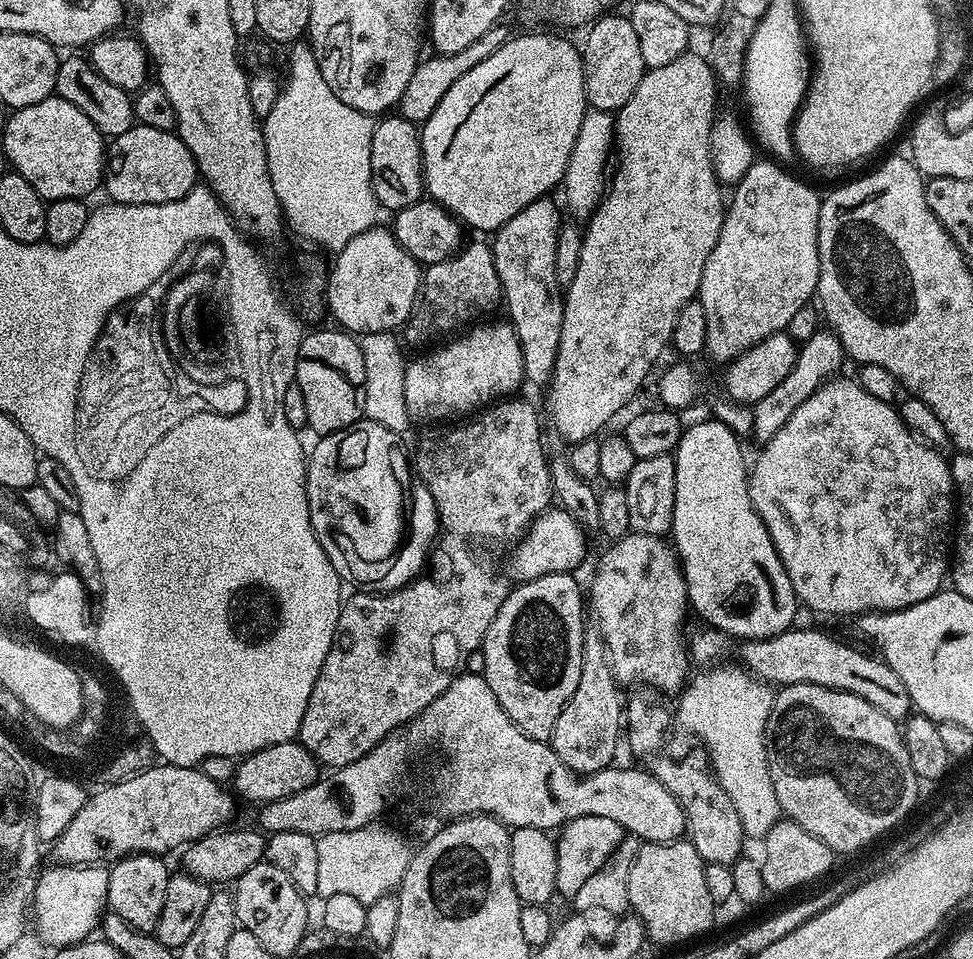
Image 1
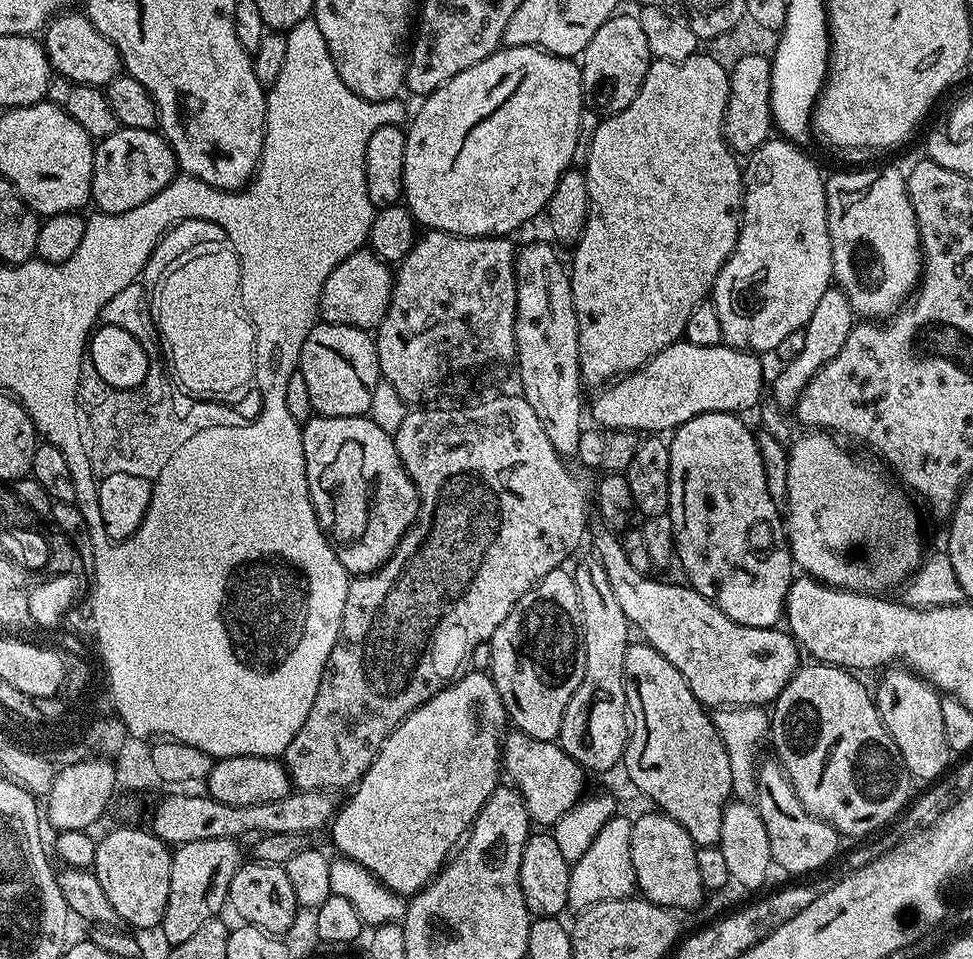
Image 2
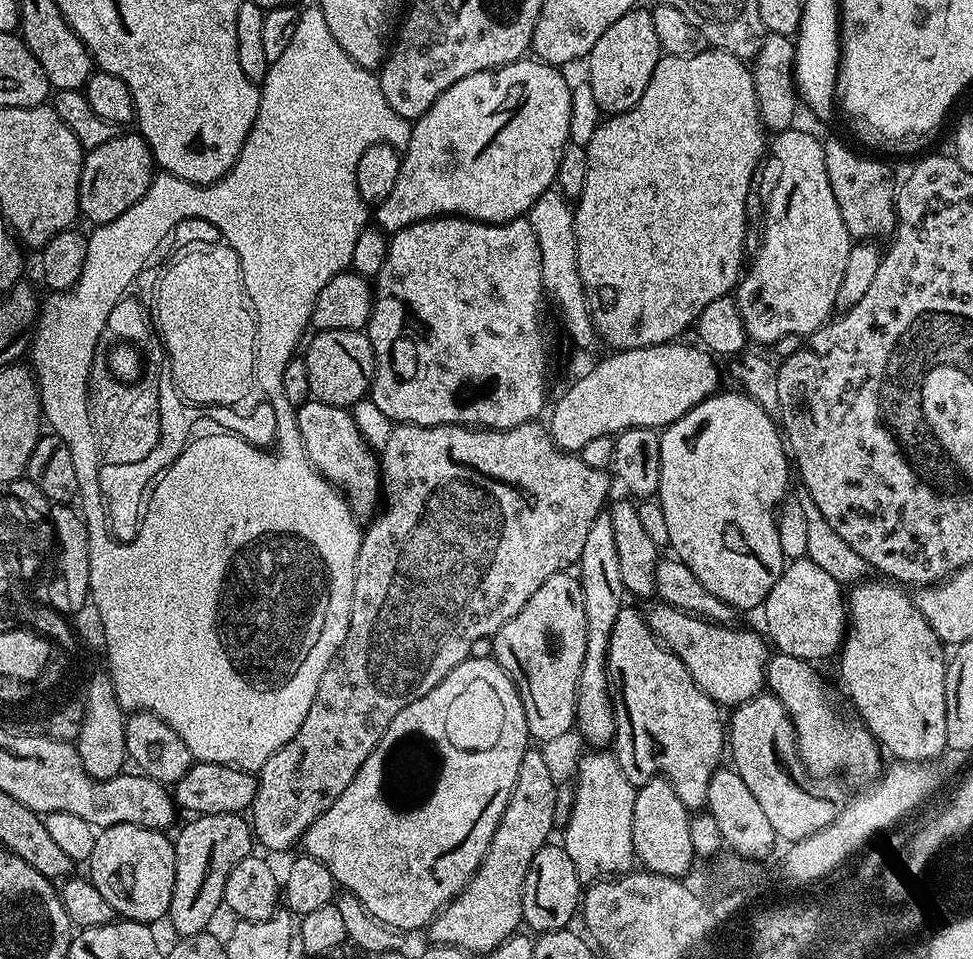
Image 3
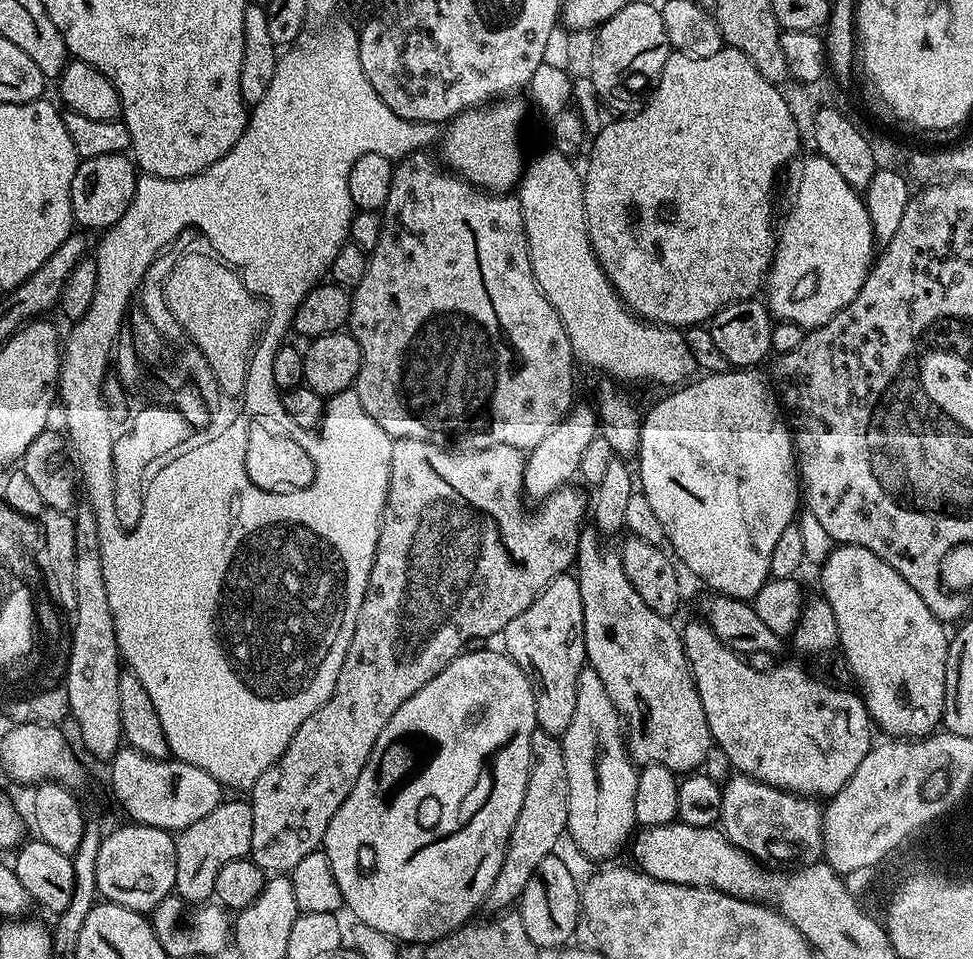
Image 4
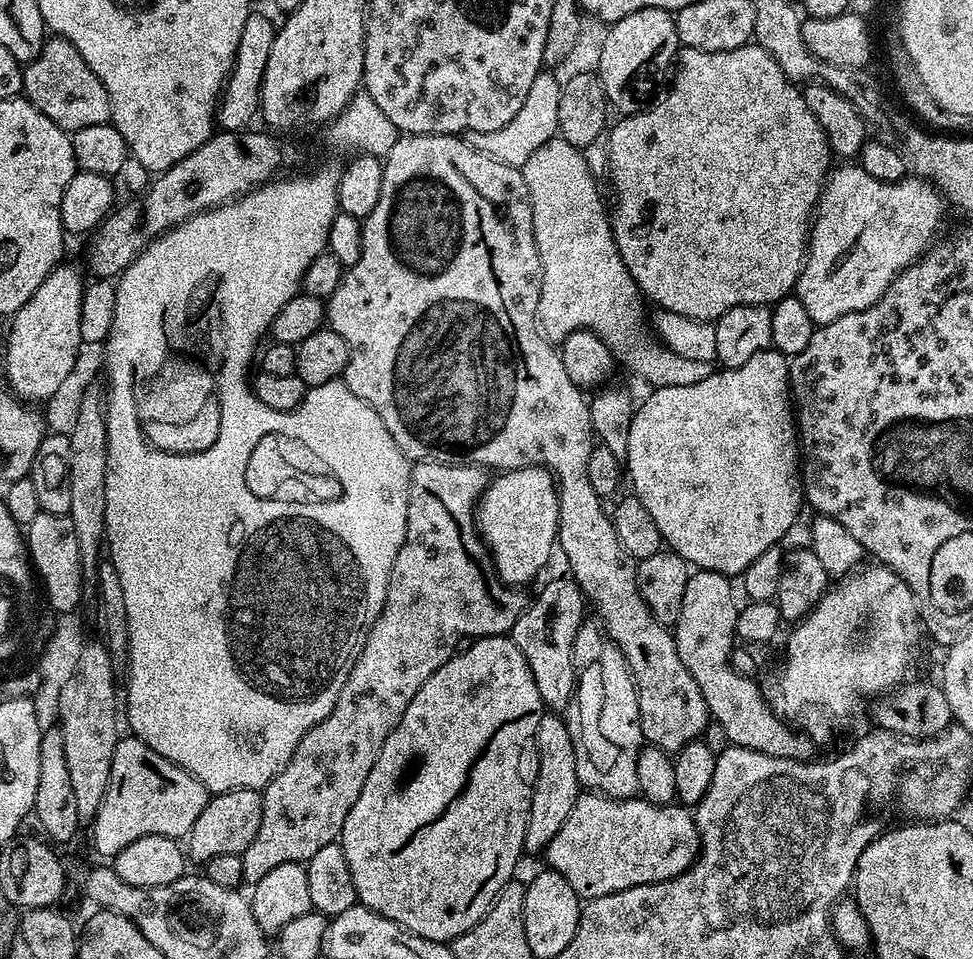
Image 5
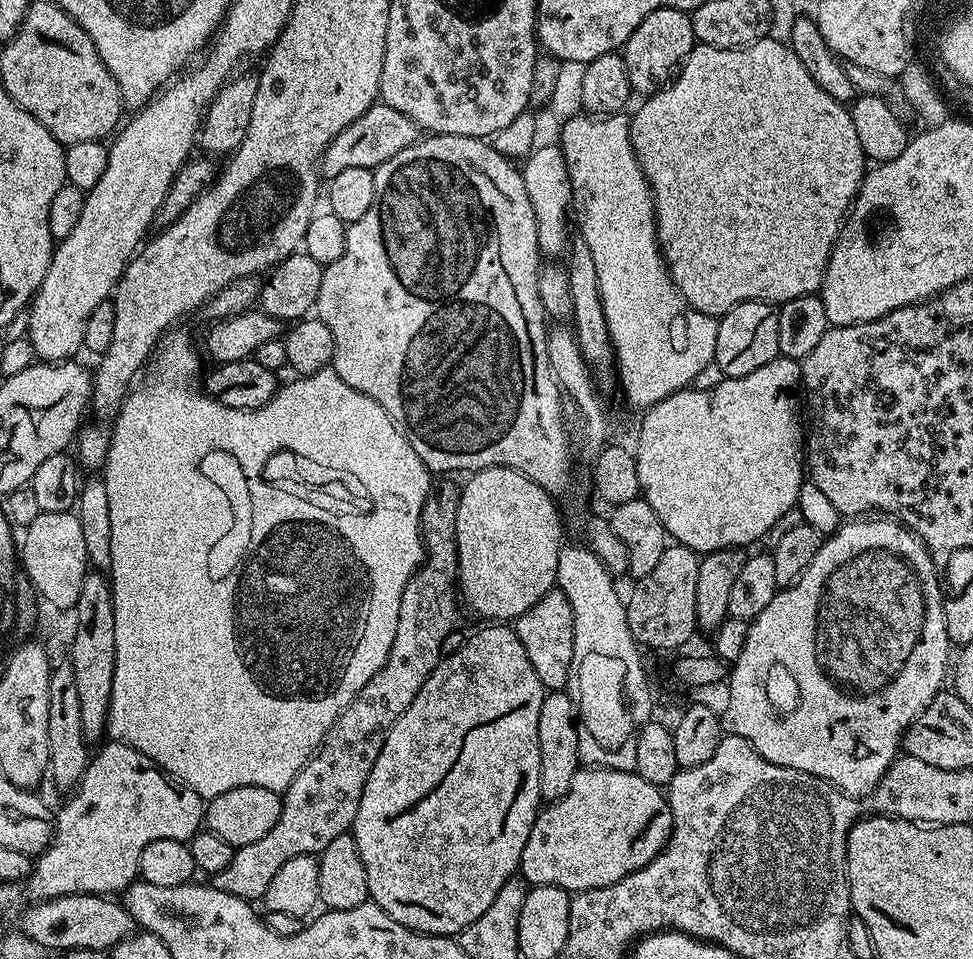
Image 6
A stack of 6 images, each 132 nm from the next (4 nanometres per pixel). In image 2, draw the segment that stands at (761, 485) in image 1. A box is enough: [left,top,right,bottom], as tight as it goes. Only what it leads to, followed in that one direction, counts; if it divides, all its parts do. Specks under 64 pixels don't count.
[786,430,925,594]

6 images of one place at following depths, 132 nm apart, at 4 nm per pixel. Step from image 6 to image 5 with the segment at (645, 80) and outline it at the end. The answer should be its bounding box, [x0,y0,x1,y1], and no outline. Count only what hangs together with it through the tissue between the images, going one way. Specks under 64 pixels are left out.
[598,8,681,114]

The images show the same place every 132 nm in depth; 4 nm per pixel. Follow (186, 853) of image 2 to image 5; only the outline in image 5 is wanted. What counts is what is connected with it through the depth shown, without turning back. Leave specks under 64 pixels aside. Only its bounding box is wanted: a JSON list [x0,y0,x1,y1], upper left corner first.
[186,788,263,862]

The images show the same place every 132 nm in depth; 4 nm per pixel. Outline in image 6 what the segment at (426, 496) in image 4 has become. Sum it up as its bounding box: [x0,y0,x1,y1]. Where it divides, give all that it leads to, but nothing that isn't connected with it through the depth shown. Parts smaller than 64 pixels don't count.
[215,484,461,902]

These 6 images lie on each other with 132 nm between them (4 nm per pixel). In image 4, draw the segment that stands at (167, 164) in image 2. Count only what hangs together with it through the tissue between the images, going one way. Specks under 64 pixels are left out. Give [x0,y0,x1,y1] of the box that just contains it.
[70,153,138,230]

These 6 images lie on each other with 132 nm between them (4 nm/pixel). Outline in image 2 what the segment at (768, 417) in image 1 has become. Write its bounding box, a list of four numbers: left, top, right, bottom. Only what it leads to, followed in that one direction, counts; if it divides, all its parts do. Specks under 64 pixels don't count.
[770,287,854,410]

